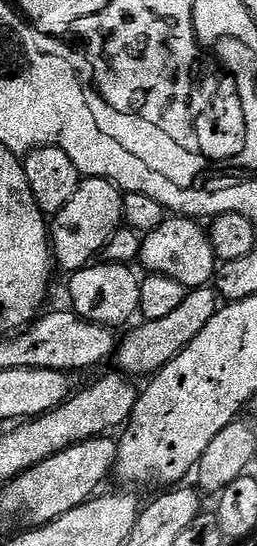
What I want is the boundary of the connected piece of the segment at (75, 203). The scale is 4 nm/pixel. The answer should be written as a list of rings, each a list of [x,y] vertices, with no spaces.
[[[95,176],[83,179],[79,183],[76,194],[68,198],[64,210],[53,213],[48,224],[50,251],[55,265],[58,264],[66,274],[79,272],[95,259],[94,256],[103,251],[108,238],[116,229],[123,227],[121,188],[115,186],[111,180],[101,180]]]

